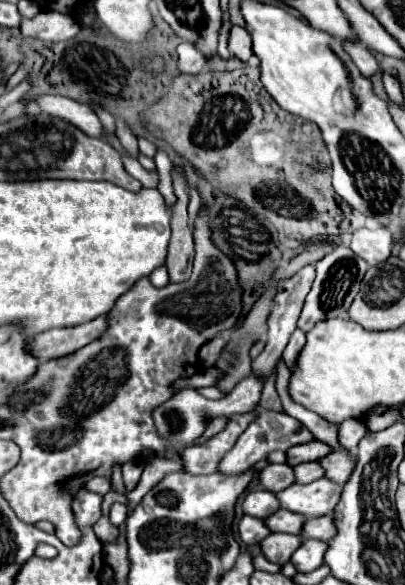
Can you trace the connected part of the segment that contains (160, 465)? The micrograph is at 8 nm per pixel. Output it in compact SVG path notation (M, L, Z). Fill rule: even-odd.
M154 458L152 462L148 462L144 466L144 472L142 472L142 478L138 482L138 486L128 494L128 512L134 510L134 506L140 502L142 496L146 496L146 492L152 490L154 484L158 484L166 474L170 472L184 472L184 466L182 466L182 460L162 460L162 458Z

